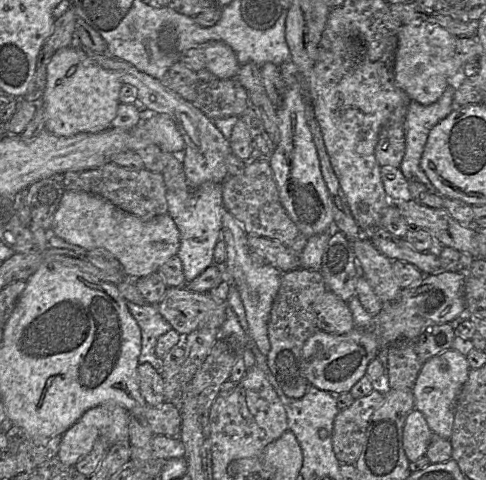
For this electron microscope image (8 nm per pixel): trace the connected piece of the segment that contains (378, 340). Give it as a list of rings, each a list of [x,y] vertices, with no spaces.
[[[437,271],[402,288],[398,297],[382,304],[380,312],[372,317],[367,329],[354,327],[342,335],[318,330],[309,337],[301,350],[301,369],[309,384],[331,394],[349,392],[352,386],[366,375],[371,360],[382,348],[398,339],[417,339],[428,326],[450,323],[465,309],[463,296],[464,276],[457,271]]]

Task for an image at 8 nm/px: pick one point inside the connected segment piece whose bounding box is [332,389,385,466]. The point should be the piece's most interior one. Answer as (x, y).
(350, 424)

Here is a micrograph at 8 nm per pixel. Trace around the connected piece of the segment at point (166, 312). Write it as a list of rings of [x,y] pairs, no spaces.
[[[167,287],[164,296],[156,305],[160,314],[181,336],[194,330],[209,328],[218,330],[226,319],[226,303],[217,301],[209,293],[189,291],[184,287]]]

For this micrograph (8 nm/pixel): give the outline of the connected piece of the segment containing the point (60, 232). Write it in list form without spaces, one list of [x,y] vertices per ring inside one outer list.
[[[64,191],[49,231],[86,251],[96,248],[109,251],[131,280],[157,272],[180,247],[180,233],[168,214],[142,220],[117,208],[109,200],[84,191]]]

